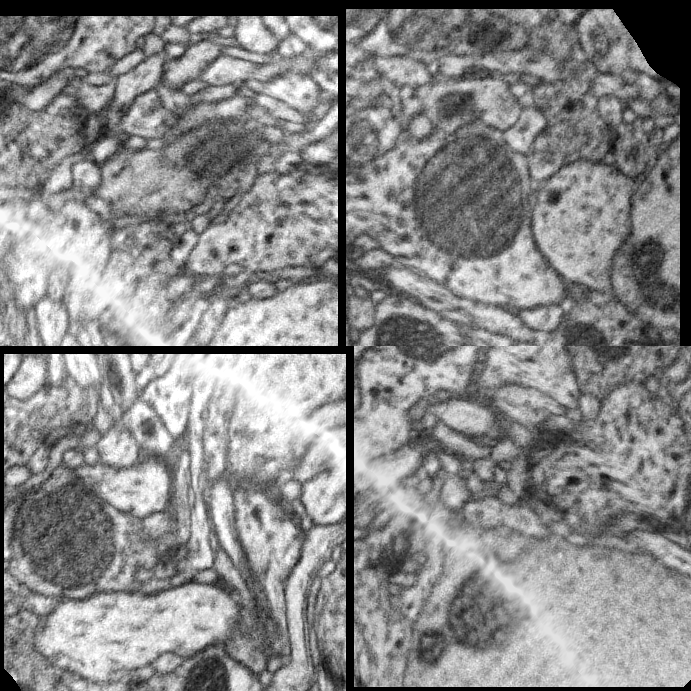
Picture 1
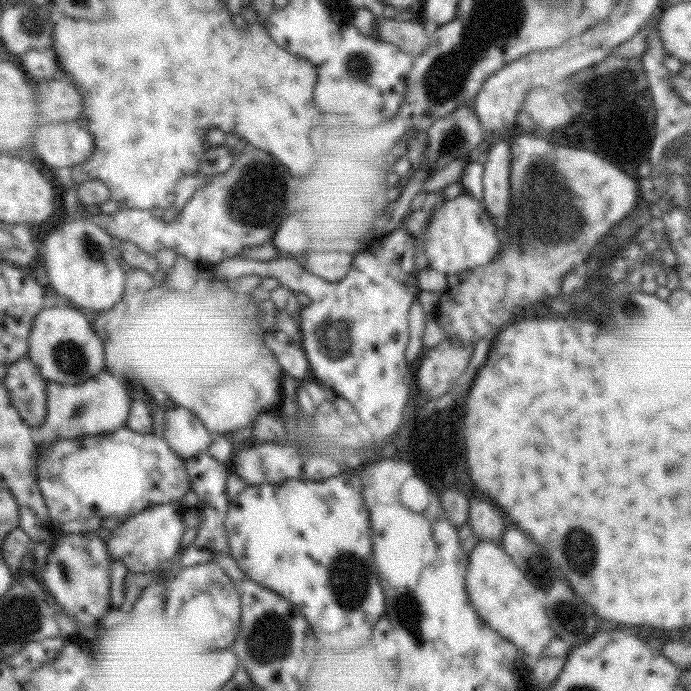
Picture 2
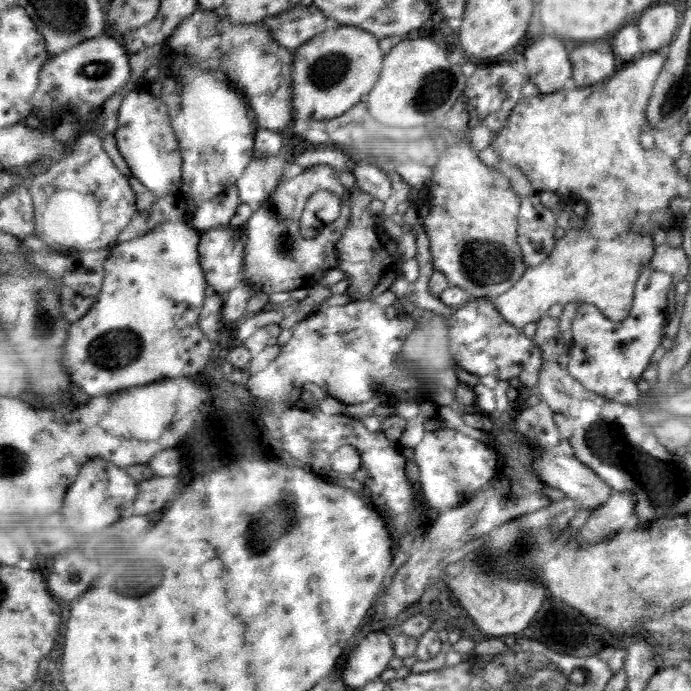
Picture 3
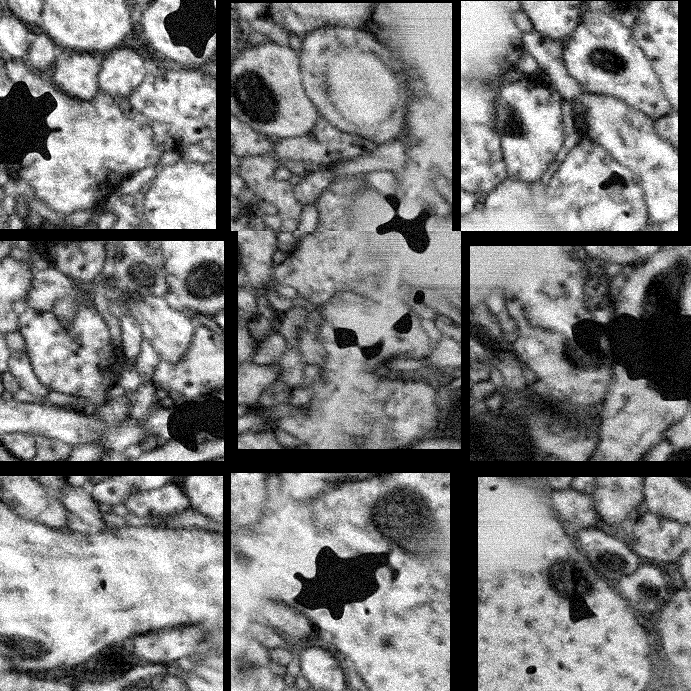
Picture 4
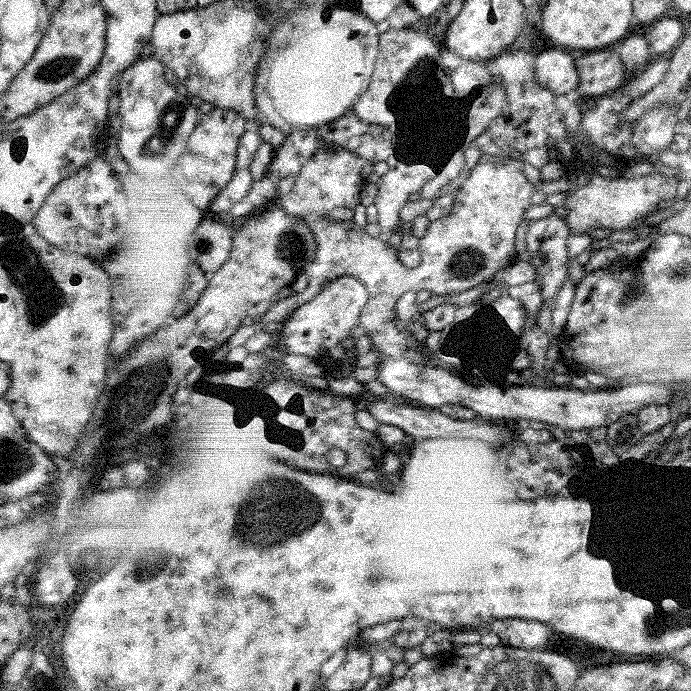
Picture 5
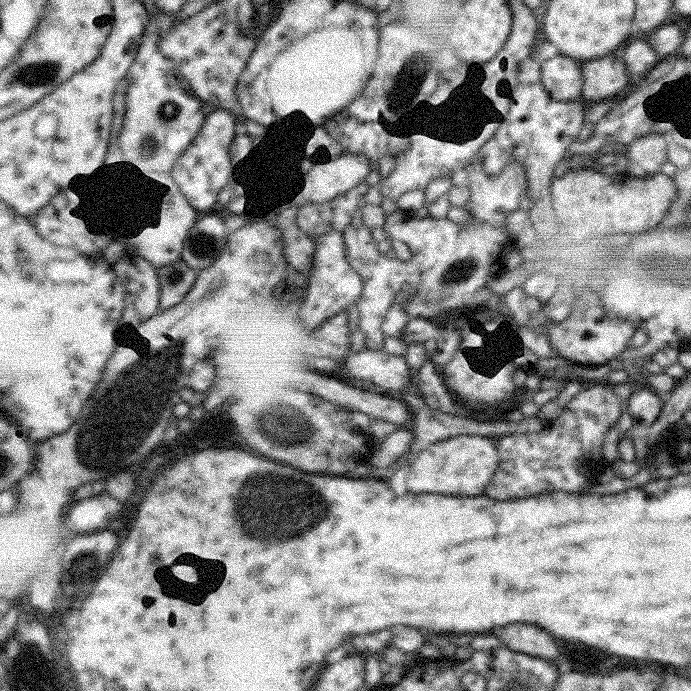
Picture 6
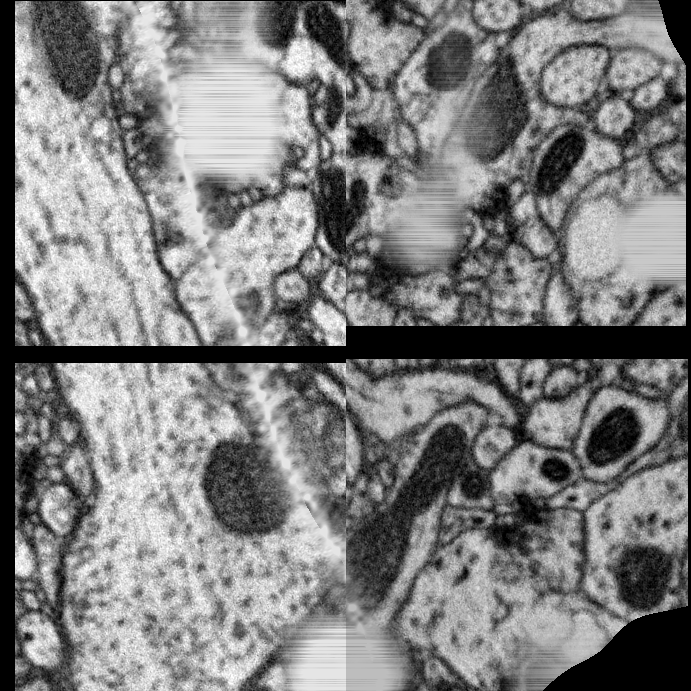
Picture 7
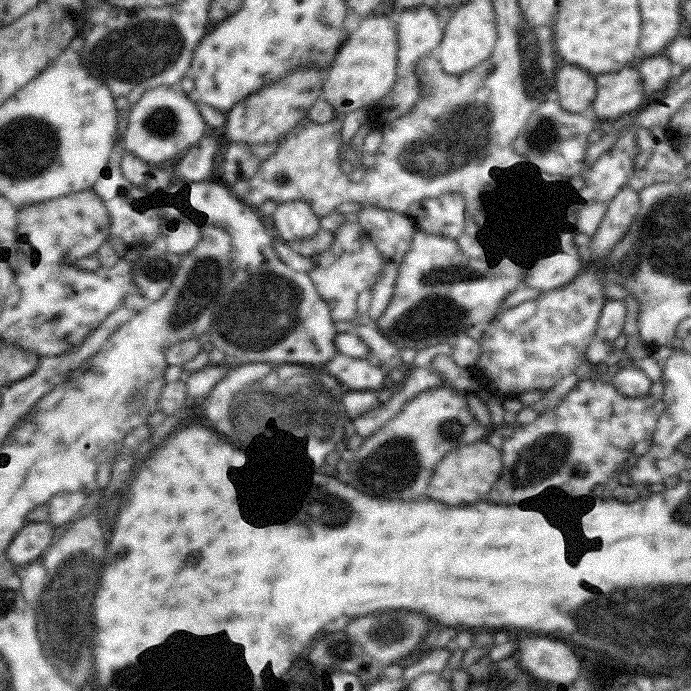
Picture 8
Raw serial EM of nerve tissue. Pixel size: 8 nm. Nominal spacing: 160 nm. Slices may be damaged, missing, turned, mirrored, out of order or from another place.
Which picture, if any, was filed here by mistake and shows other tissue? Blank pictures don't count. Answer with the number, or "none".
1

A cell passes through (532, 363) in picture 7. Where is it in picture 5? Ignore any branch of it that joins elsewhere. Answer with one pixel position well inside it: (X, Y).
(241, 184)

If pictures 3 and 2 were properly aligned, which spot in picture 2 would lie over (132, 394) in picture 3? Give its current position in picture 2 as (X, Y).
(391, 558)

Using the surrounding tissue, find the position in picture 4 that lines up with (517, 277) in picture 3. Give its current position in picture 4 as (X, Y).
(163, 295)

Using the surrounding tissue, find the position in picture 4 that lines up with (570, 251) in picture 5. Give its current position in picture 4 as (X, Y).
(110, 269)

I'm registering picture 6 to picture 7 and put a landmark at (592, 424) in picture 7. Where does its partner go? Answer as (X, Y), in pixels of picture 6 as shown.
(178, 140)

